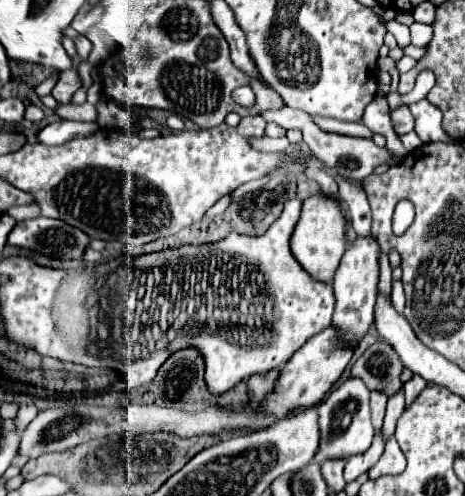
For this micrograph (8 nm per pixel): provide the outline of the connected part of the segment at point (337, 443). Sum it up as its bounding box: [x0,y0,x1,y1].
[312,379,374,465]

